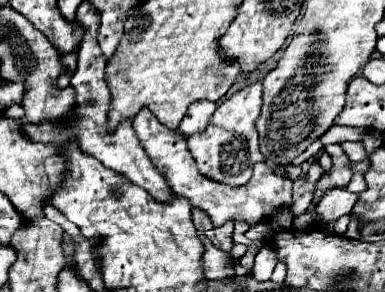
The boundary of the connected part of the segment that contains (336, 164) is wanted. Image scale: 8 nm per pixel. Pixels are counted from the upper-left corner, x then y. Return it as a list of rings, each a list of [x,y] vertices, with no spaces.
[[[329,144],[325,146],[325,152],[331,154],[333,158],[333,168],[321,176],[321,180],[315,186],[315,204],[319,202],[319,198],[323,196],[323,192],[327,188],[335,188],[335,186],[347,186],[347,182],[351,180],[353,172],[349,168],[349,158],[345,156],[345,152],[341,150],[339,144]]]

